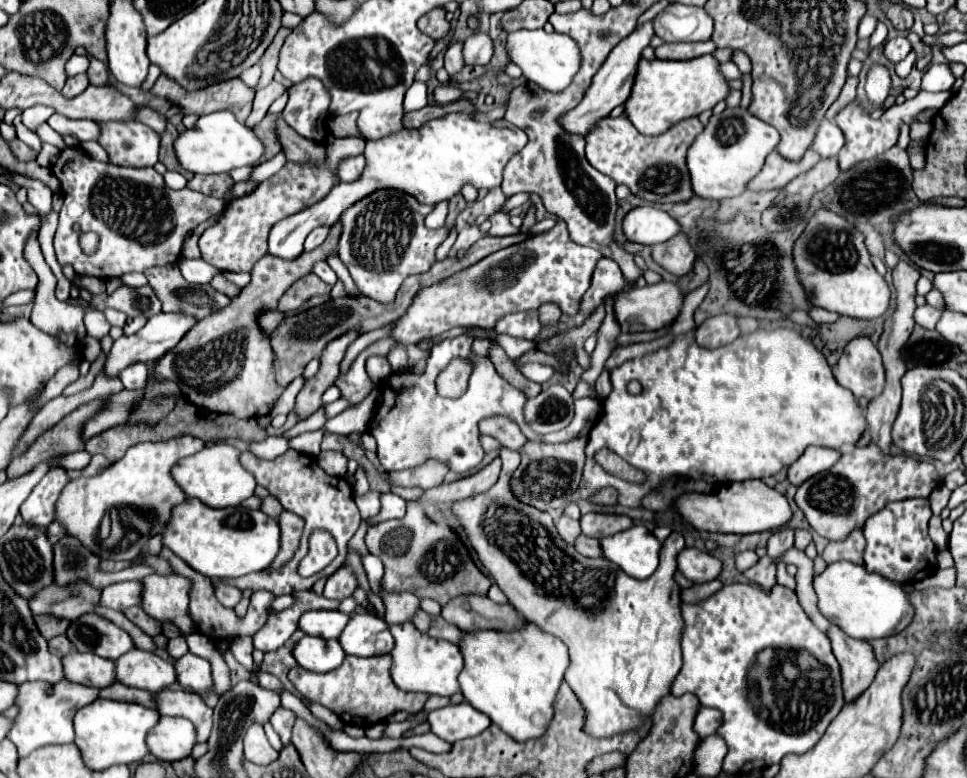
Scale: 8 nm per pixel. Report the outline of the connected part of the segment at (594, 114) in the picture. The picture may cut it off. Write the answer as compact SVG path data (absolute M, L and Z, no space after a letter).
M648 20L642 26L638 26L630 36L626 36L608 54L608 60L602 64L600 72L596 74L596 80L592 80L592 88L588 88L588 92L582 98L582 102L572 112L566 112L564 118L560 118L560 122L564 124L564 128L568 128L570 132L576 132L576 134L586 136L588 130L596 124L596 118L608 116L614 106L624 104L628 100L628 96L632 92L632 86L636 82L636 68L638 68L638 62L642 60L642 50L646 46L650 46L652 36L654 36L654 28L652 28L652 20Z

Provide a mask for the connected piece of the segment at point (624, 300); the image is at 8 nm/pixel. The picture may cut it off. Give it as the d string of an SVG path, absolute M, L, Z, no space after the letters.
M662 280L658 284L644 286L644 288L634 286L632 290L618 294L614 312L616 312L616 320L622 326L622 332L654 332L672 324L678 318L682 304L684 304L684 292L680 290L680 286L676 282Z

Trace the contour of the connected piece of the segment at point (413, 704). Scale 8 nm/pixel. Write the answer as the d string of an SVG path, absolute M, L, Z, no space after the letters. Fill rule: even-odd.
M346 656L344 664L328 674L316 674L310 672L302 666L296 666L290 670L288 678L296 686L300 694L304 694L310 702L322 704L334 714L340 716L342 722L350 726L358 726L362 730L384 722L390 714L394 712L408 712L416 714L424 708L428 694L408 694L396 688L396 684L390 678L390 666L392 666L392 656L372 656L372 658L360 658L360 656Z

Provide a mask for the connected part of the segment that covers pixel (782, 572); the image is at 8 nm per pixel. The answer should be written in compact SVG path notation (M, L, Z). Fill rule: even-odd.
M778 560L776 562L777 574L776 580L777 583L780 585L787 586L788 588L795 590L796 588L796 581L793 576L790 576L786 570L786 564L782 561Z

